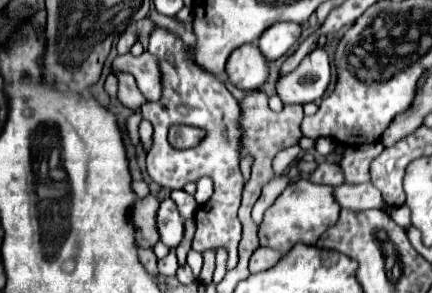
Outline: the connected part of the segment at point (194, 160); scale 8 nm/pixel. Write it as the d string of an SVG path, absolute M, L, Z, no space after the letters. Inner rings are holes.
M154 27L150 33L148 51L160 59L164 95L156 103L144 103L142 115L154 125L154 141L146 157L148 175L158 185L183 189L188 182L195 182L199 175L208 175L214 181L212 199L196 211L196 235L192 241L194 251L228 251L226 269L234 269L238 263L238 241L242 226L236 217L244 189L244 177L240 173L240 105L226 85L212 73L204 71L190 53L190 47L172 31ZM174 123L192 125L206 131L206 137L190 149L176 149L168 143L168 129Z

